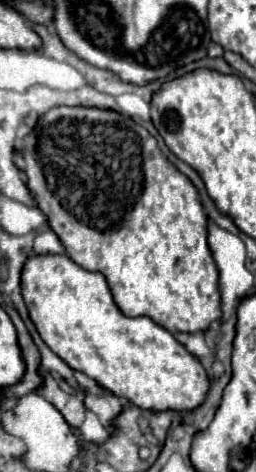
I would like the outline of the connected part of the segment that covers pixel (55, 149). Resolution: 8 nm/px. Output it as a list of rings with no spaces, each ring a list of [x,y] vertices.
[[[58,107],[58,119],[48,121],[44,125],[44,131],[38,129],[36,125],[28,135],[26,135],[26,147],[22,149],[24,157],[24,173],[28,175],[28,189],[34,191],[34,199],[38,207],[44,211],[44,215],[50,221],[50,227],[54,233],[60,237],[60,241],[66,247],[68,257],[84,267],[86,271],[98,271],[106,277],[108,287],[112,291],[112,297],[120,311],[128,317],[138,317],[138,315],[148,315],[154,323],[162,325],[164,329],[172,333],[196,333],[196,331],[206,331],[214,321],[220,321],[222,309],[220,309],[220,289],[218,289],[218,267],[212,259],[212,251],[208,247],[208,217],[204,213],[202,203],[198,201],[198,191],[190,183],[186,175],[182,175],[174,165],[162,155],[158,141],[138,123],[134,123],[130,117],[120,115],[116,111],[102,111],[102,109],[86,109],[86,107]]]

